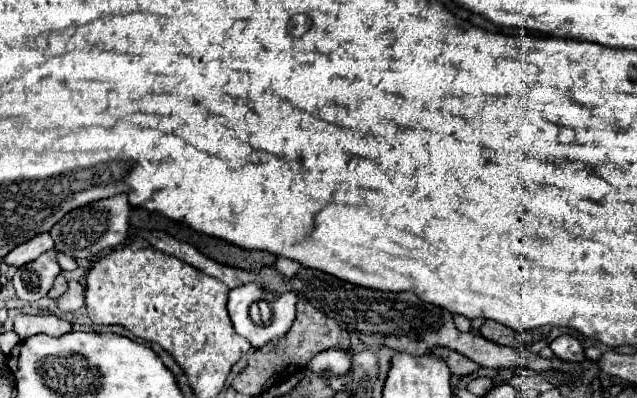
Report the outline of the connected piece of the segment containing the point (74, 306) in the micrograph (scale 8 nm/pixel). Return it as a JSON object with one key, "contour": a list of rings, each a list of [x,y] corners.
{"contour":[[[69,280],[69,288],[67,292],[57,300],[57,306],[65,312],[75,312],[79,308],[85,306],[85,288],[75,282],[75,280]]]}

